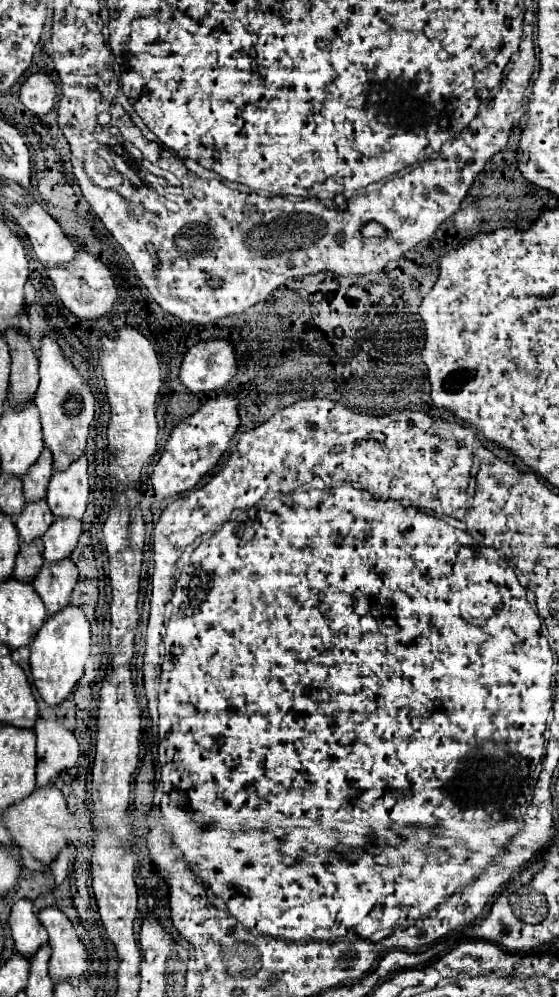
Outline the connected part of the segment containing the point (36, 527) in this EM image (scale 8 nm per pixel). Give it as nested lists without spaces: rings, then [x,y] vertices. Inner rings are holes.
[[[44,499],[26,503],[24,513],[20,513],[20,517],[14,519],[18,533],[26,543],[34,541],[36,537],[42,537],[52,521],[54,521],[54,515],[50,513],[48,503]]]

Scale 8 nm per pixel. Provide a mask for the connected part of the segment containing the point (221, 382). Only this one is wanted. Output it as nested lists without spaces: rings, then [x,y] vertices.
[[[224,339],[190,347],[180,365],[180,381],[190,393],[212,393],[222,389],[234,377],[234,373],[234,347]]]

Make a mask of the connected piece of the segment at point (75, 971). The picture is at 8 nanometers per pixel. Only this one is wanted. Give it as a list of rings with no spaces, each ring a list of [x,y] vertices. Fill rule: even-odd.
[[[46,907],[38,913],[42,925],[48,931],[48,943],[52,947],[52,957],[48,961],[48,973],[52,981],[60,979],[88,979],[94,971],[88,967],[88,955],[84,943],[72,929],[70,919],[58,907]]]

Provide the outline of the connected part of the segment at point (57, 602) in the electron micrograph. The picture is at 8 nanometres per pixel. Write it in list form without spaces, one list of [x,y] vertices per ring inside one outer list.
[[[70,557],[64,561],[48,563],[44,561],[40,573],[32,579],[34,589],[40,593],[48,613],[60,611],[70,601],[70,593],[78,581],[78,569]]]

